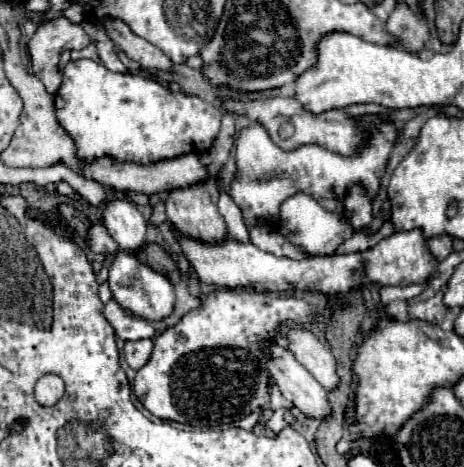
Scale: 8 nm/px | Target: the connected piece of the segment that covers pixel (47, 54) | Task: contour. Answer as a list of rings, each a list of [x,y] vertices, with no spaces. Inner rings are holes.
[[[64,17],[52,19],[40,25],[28,43],[28,55],[30,55],[28,73],[40,77],[46,91],[54,95],[62,83],[58,71],[58,61],[62,51],[72,47],[86,47],[90,43],[92,39],[82,29],[82,25],[70,23]]]

